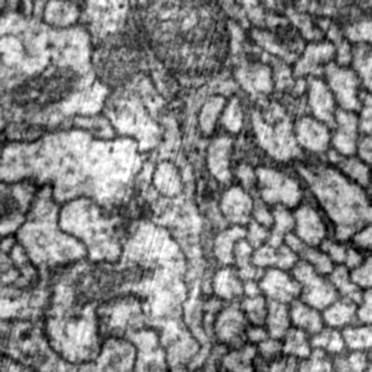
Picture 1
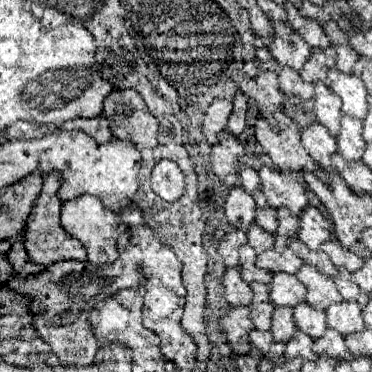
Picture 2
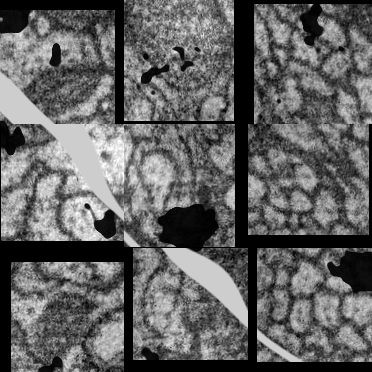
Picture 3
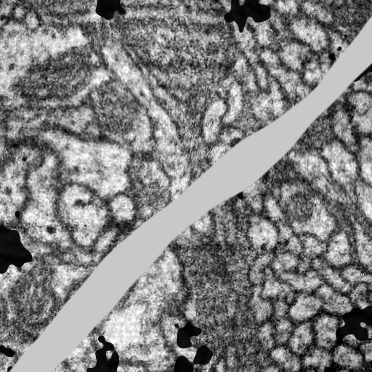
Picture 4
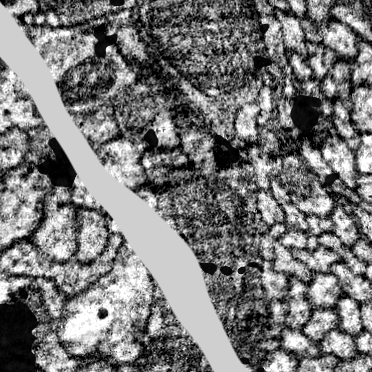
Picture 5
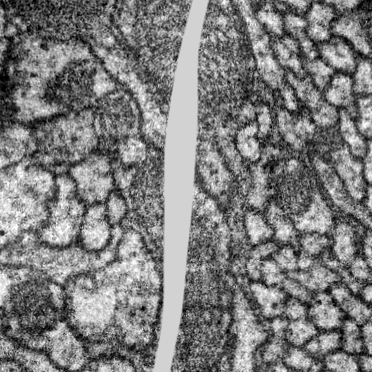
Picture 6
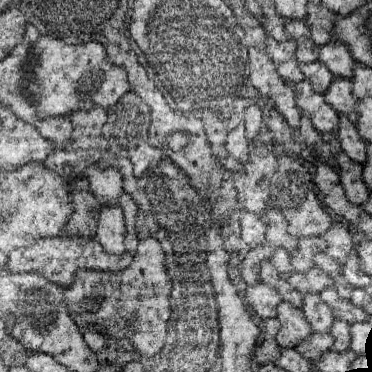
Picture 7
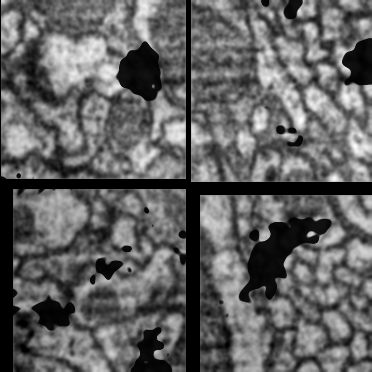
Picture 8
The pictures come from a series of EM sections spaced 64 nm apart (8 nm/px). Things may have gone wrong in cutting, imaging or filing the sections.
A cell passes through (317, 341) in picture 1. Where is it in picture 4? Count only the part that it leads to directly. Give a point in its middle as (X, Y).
(343, 356)

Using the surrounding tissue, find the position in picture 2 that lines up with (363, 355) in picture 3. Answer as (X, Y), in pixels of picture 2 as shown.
(352, 367)

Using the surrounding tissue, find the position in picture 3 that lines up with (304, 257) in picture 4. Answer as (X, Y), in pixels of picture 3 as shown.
(296, 216)

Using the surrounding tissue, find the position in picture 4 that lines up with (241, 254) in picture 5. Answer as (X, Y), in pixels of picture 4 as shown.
(234, 283)

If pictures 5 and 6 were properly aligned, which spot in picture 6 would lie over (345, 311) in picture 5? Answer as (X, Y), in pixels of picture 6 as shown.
(340, 327)

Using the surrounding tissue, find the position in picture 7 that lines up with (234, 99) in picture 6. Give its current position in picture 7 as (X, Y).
(220, 97)

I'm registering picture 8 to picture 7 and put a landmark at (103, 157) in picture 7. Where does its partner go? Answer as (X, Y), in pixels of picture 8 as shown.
(103, 149)

